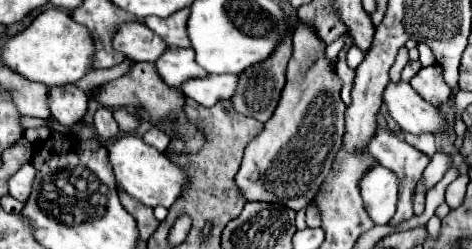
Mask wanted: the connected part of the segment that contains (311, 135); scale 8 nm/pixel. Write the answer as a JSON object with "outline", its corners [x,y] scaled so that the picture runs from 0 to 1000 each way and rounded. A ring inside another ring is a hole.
{"outline":[[[629,84],[621,124],[621,221],[608,269],[608,333],[595,373],[595,406],[578,470],[561,494],[553,542],[523,582],[511,679],[502,695],[502,743],[511,751],[519,799],[600,815],[625,847],[650,831],[672,783],[680,727],[697,703],[706,631],[722,598],[722,550],[731,534],[727,454],[731,414],[722,406],[722,317],[714,317],[706,253],[689,229],[689,181],[680,181],[680,157],[663,133],[659,100],[638,100],[638,84]]]}

